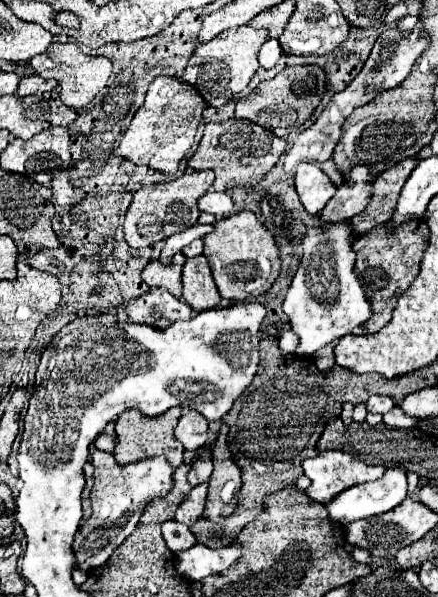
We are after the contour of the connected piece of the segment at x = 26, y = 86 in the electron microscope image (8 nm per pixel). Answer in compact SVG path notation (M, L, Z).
M31 74L31 76L21 78L17 94L19 94L19 96L43 94L43 92L47 92L47 90L57 90L57 88L59 88L59 84L57 84L55 80L45 80L45 78L39 76L39 74Z

